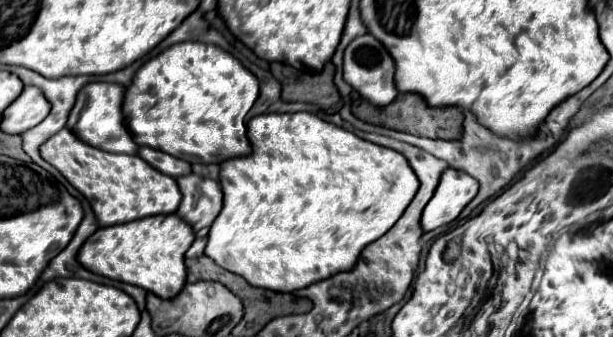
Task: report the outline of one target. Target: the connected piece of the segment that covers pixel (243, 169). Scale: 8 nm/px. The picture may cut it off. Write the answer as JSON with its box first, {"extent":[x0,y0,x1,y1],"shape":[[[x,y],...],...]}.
{"extent":[205,112,419,292],"shape":[[[309,112],[259,114],[249,120],[247,136],[253,146],[253,152],[249,156],[231,158],[221,164],[219,184],[223,190],[223,210],[219,212],[219,216],[215,218],[215,222],[211,226],[205,254],[209,258],[213,258],[215,264],[223,266],[225,270],[231,270],[231,272],[243,276],[247,282],[251,282],[251,286],[259,286],[259,288],[267,288],[267,290],[275,290],[275,292],[293,292],[299,288],[307,288],[309,284],[313,284],[317,280],[325,280],[335,272],[349,270],[357,262],[361,250],[367,244],[371,244],[373,240],[381,238],[399,220],[399,214],[403,214],[405,206],[411,202],[411,198],[415,196],[415,190],[419,188],[419,180],[415,178],[415,172],[411,170],[411,166],[407,166],[407,160],[399,152],[377,146],[363,138],[357,138],[355,134],[351,134],[331,122],[325,122],[319,116],[309,114]]]}

